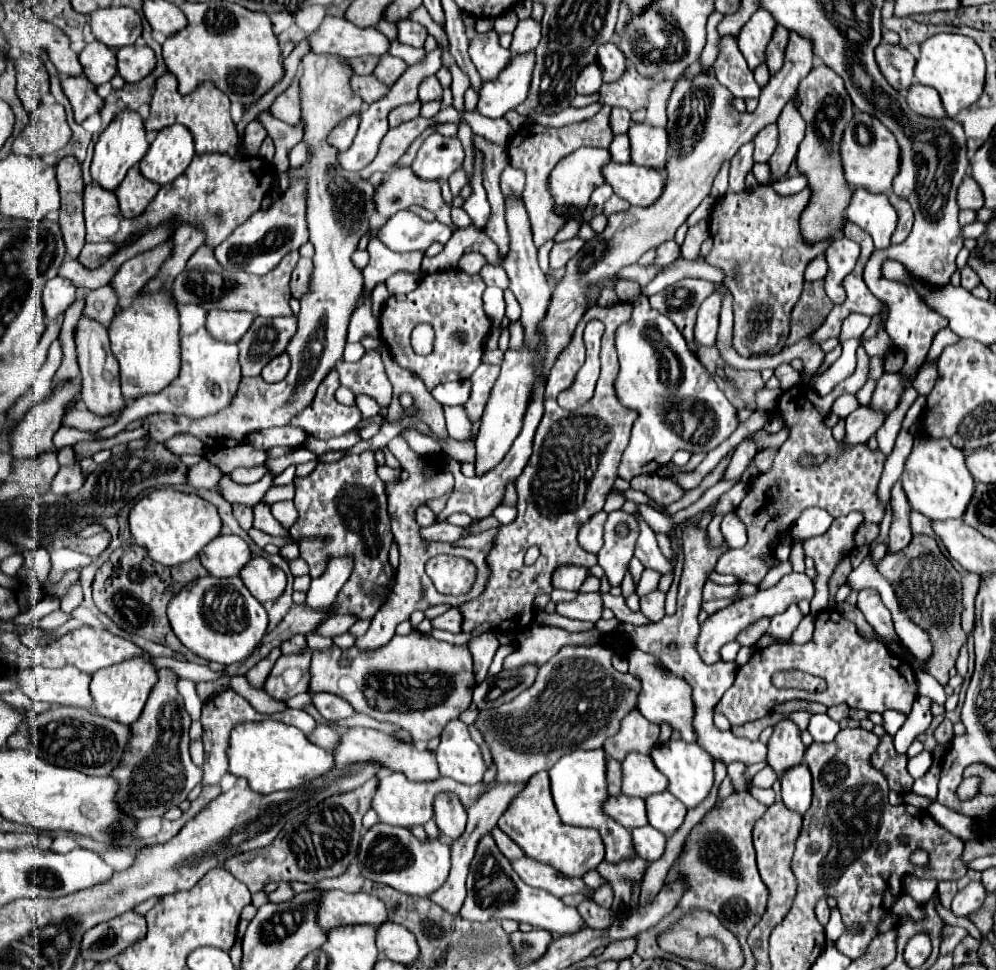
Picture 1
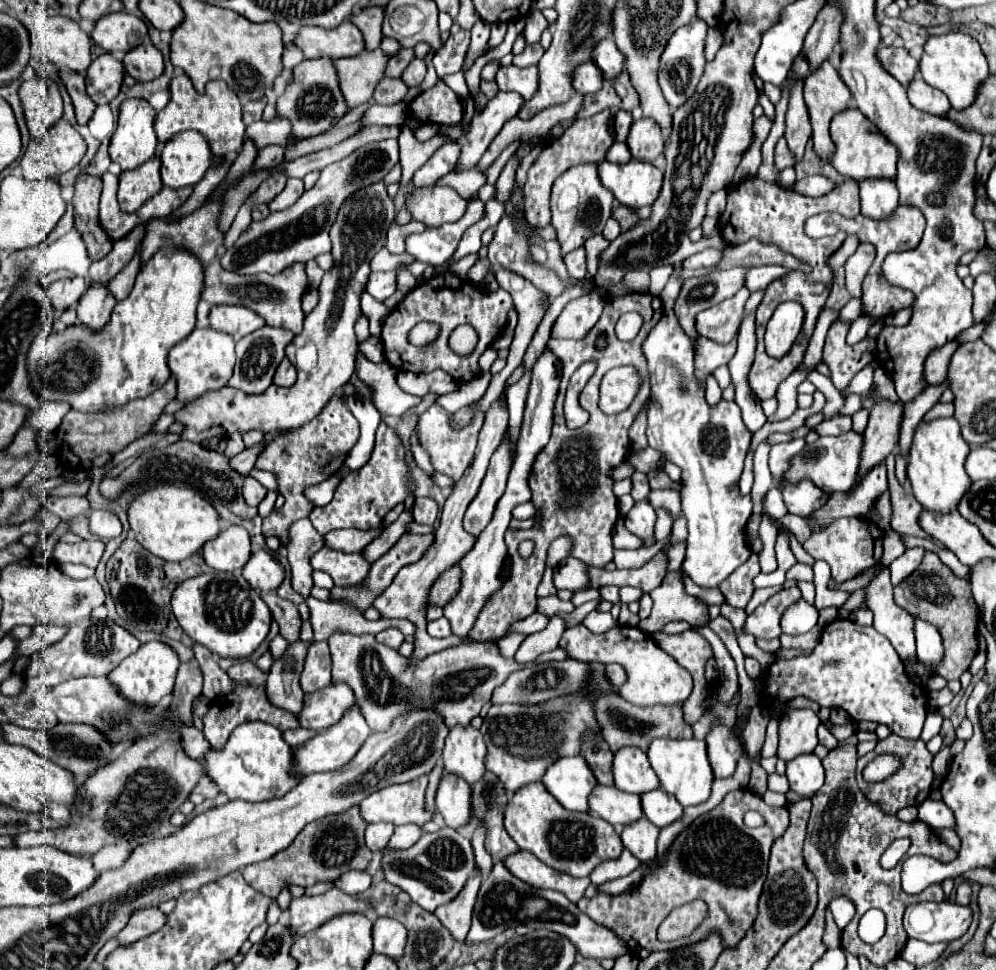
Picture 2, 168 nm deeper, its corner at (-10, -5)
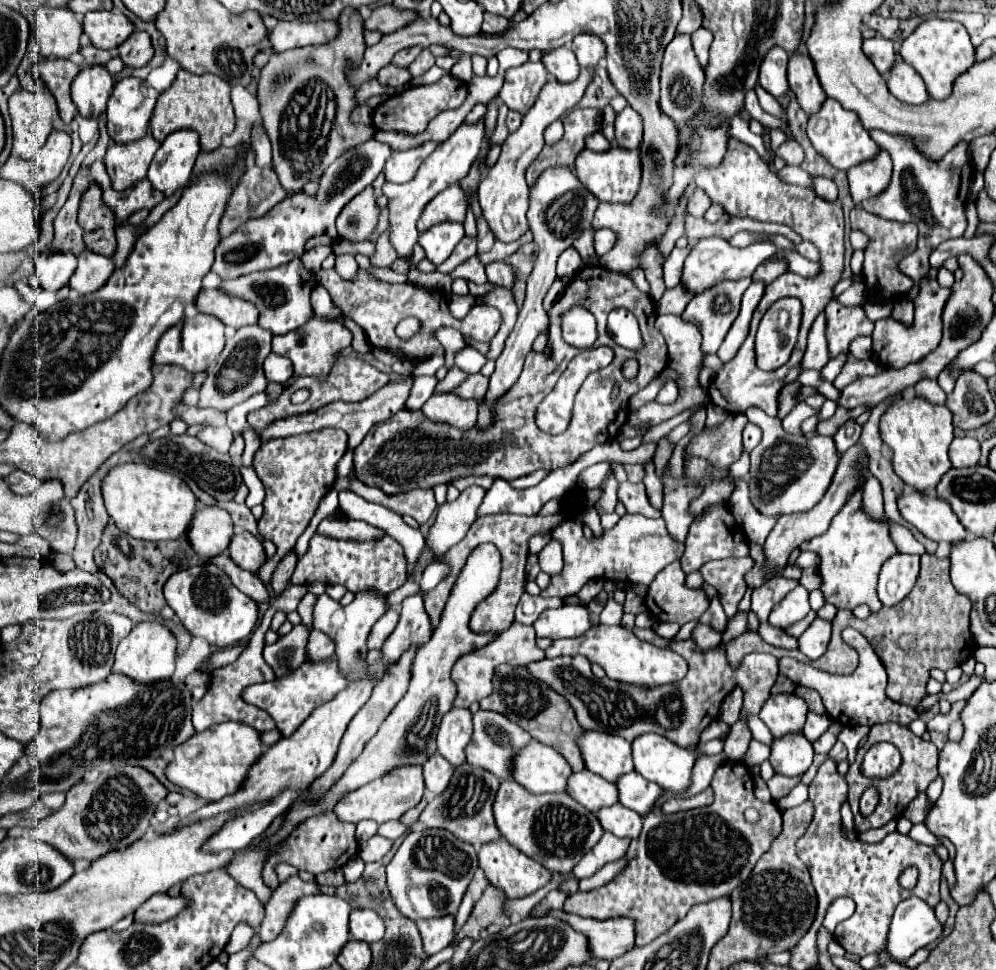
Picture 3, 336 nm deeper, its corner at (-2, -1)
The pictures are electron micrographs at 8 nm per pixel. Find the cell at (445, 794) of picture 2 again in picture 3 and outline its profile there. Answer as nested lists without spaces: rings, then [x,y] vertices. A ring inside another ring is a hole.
[[[439,754],[431,756],[425,766],[423,766],[423,778],[425,778],[425,788],[433,792],[435,796],[443,794],[445,788],[449,786],[449,780],[453,776],[453,766]]]

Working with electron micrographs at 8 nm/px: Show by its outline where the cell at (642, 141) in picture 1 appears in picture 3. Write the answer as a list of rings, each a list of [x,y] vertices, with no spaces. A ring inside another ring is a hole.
[[[625,108],[615,120],[615,142],[621,148],[637,150],[643,140],[643,120],[633,108]]]

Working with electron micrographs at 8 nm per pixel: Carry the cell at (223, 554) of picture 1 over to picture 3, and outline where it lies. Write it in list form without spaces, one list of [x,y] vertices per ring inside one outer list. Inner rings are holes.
[[[199,508],[187,536],[193,550],[201,558],[211,560],[229,548],[233,538],[233,520],[223,508]]]

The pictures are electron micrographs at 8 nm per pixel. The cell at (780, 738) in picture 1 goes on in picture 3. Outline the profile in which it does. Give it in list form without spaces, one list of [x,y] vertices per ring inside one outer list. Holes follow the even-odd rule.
[[[795,694],[771,696],[759,712],[759,718],[767,724],[775,738],[783,738],[787,734],[801,734],[805,726],[805,716],[807,704]]]

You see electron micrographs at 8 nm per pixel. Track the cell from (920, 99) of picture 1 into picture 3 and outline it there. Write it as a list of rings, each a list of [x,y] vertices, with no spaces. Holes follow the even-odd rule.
[[[897,62],[891,68],[887,88],[897,100],[905,104],[923,104],[931,98],[929,92],[925,90],[925,82],[921,80],[921,76],[905,62]]]

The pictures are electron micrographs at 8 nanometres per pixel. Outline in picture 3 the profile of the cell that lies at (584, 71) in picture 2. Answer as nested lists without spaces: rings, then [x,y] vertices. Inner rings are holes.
[[[561,46],[561,48],[557,48],[557,50],[551,50],[551,52],[545,52],[543,58],[541,58],[541,62],[545,64],[547,72],[549,72],[555,80],[559,80],[559,82],[563,82],[563,84],[575,82],[575,80],[579,78],[581,66],[577,64],[575,54],[573,54],[569,48],[565,48],[565,46]]]

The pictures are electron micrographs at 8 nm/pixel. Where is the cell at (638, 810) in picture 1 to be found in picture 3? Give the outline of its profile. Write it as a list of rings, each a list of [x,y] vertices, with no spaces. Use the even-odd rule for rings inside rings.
[[[589,770],[575,772],[575,776],[569,776],[567,792],[573,800],[577,800],[581,806],[585,806],[591,812],[615,806],[619,802],[617,786]]]

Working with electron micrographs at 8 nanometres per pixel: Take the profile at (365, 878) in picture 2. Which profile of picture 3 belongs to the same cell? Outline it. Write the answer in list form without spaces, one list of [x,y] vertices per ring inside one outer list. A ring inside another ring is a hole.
[[[359,856],[349,860],[349,864],[345,864],[345,868],[343,868],[343,874],[345,874],[347,884],[357,882],[361,878],[361,874],[363,874],[363,860]]]

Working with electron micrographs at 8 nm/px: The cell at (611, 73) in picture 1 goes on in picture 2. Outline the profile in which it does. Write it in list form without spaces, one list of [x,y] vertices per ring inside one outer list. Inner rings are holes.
[[[605,38],[605,40],[597,42],[597,48],[593,48],[593,62],[603,72],[605,80],[613,80],[623,70],[625,56],[617,50],[617,46],[613,44],[611,38]]]

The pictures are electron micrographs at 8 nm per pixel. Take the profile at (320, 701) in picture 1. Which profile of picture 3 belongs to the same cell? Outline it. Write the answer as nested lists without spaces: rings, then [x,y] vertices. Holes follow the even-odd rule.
[[[325,660],[325,664],[307,662],[301,670],[297,668],[297,672],[293,672],[293,676],[285,676],[281,680],[263,682],[263,684],[255,684],[255,686],[245,688],[243,698],[249,704],[255,704],[255,706],[267,710],[273,716],[281,734],[291,736],[303,724],[303,720],[311,716],[311,712],[317,706],[333,700],[345,686],[347,686],[347,680],[339,674],[335,660]]]

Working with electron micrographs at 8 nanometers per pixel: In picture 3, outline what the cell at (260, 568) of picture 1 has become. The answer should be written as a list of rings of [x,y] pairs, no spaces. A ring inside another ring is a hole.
[[[245,530],[235,532],[235,536],[229,544],[229,554],[231,554],[231,560],[239,568],[243,568],[247,572],[253,572],[253,574],[257,574],[259,568],[267,560],[267,554],[263,550],[261,540],[257,540],[253,534],[249,534]]]

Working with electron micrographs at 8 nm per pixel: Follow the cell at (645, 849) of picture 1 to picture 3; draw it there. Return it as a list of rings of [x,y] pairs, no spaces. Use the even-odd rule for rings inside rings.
[[[615,804],[611,808],[601,808],[601,812],[597,812],[597,818],[601,820],[601,826],[607,832],[615,834],[617,838],[635,840],[641,834],[643,818],[637,812],[621,806],[621,804]]]

